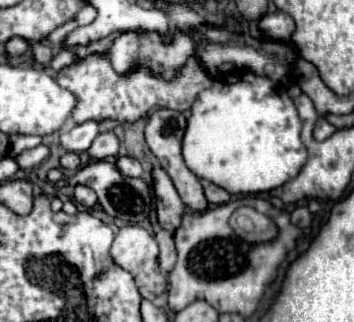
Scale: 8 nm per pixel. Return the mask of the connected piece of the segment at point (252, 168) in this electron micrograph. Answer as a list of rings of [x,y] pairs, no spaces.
[[[232,72],[214,80],[214,84],[202,90],[192,104],[192,114],[186,124],[182,138],[182,156],[186,166],[202,180],[208,180],[230,194],[256,194],[268,192],[290,178],[296,178],[306,162],[306,150],[300,140],[300,118],[296,106],[288,96],[286,88],[272,82],[270,78],[252,72]]]

